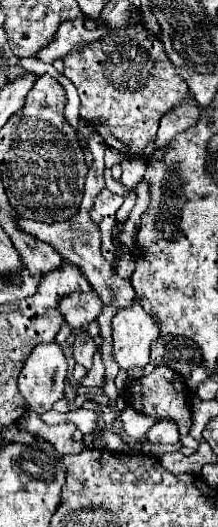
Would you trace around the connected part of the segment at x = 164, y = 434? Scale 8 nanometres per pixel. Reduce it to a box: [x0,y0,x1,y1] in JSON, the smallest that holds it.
[147,421,179,445]

